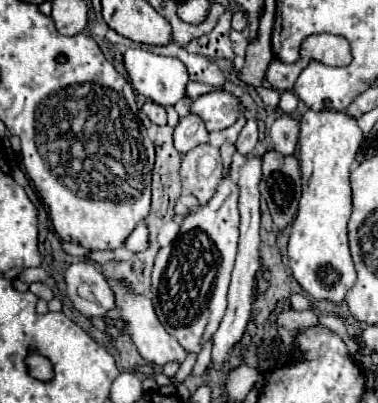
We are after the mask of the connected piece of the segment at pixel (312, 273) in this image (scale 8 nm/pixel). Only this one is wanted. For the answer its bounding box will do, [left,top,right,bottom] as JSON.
[288,101,362,307]

